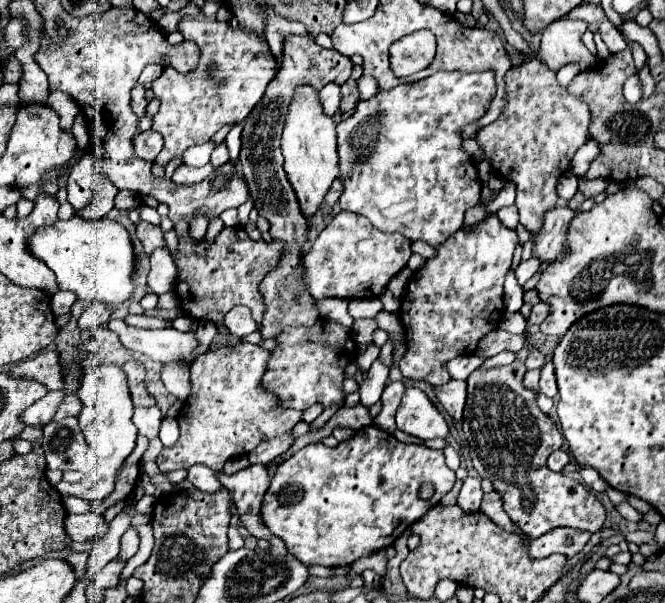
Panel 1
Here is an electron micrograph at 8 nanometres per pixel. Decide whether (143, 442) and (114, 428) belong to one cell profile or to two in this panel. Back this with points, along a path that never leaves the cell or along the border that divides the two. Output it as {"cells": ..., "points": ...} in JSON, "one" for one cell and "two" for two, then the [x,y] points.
{"cells":"two","points":[[92,504],[106,500],[114,492],[120,468],[122,468],[122,464],[125,464],[126,458],[134,451],[139,433]]}

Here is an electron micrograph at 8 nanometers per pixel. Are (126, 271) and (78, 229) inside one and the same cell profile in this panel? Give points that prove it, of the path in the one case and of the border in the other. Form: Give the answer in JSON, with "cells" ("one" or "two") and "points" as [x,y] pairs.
{"cells":"one","points":[[125,268]]}

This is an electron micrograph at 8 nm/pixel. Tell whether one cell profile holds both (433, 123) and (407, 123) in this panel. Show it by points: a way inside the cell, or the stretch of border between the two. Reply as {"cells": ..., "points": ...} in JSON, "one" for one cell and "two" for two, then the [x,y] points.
{"cells":"one","points":[[423,118]]}

